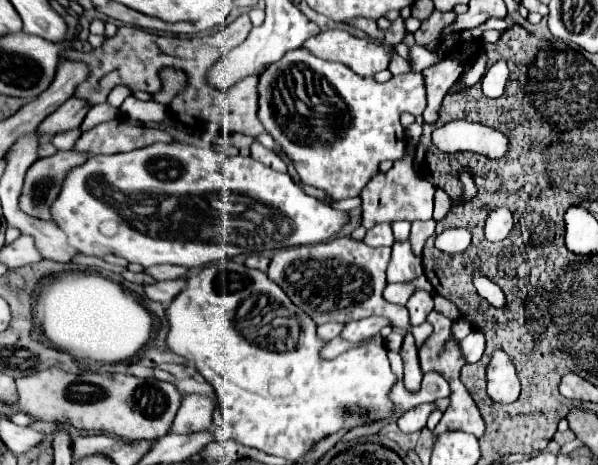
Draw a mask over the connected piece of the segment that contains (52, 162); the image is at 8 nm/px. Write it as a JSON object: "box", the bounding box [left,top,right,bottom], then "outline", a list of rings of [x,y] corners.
{"box":[20,150,86,220],"outline":[[[74,150],[58,152],[50,158],[40,158],[38,162],[34,162],[24,178],[24,188],[20,194],[20,210],[24,210],[24,214],[32,218],[52,220],[50,206],[56,200],[56,194],[60,194],[64,174],[68,174],[68,170],[84,162],[86,156]]]}

